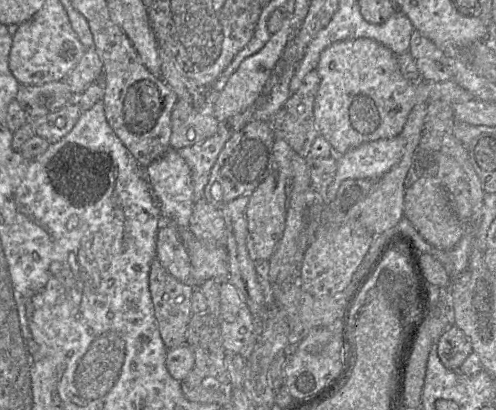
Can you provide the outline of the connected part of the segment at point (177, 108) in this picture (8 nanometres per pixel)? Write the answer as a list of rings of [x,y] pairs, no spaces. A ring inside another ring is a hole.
[[[207,89],[206,105],[196,109],[185,100],[178,99],[171,114],[170,147],[178,150],[213,136],[219,121],[213,114],[217,91]]]

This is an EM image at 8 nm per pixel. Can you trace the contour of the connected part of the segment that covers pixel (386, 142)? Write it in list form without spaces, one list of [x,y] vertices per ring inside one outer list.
[[[398,135],[363,143],[341,155],[336,155],[337,169],[327,188],[324,205],[329,204],[345,179],[367,178],[378,180],[399,162],[404,154],[406,140]]]

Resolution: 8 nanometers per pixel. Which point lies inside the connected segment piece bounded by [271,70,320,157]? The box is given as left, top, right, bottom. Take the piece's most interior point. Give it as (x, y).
(294, 122)

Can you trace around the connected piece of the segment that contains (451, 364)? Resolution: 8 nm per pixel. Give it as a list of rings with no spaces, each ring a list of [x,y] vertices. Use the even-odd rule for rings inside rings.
[[[456,324],[449,327],[438,341],[438,355],[449,370],[460,368],[473,347],[465,333]]]

